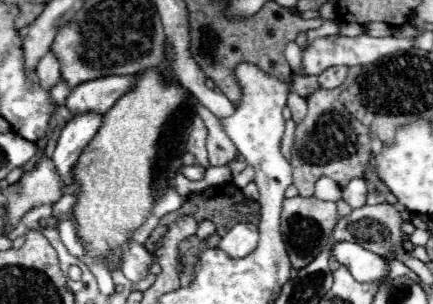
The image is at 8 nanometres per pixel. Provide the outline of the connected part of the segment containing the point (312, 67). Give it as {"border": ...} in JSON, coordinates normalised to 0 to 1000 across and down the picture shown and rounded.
{"border":[[[831,112],[822,125],[804,125],[804,118],[734,125],[697,171],[702,243],[739,243],[739,237],[748,237],[753,224],[767,224],[767,217],[804,217],[804,224],[808,217],[845,217],[845,211],[873,204],[887,184],[933,171],[947,151],[952,151],[952,125],[910,125],[910,118],[864,125],[864,118],[850,118],[850,112]]]}

